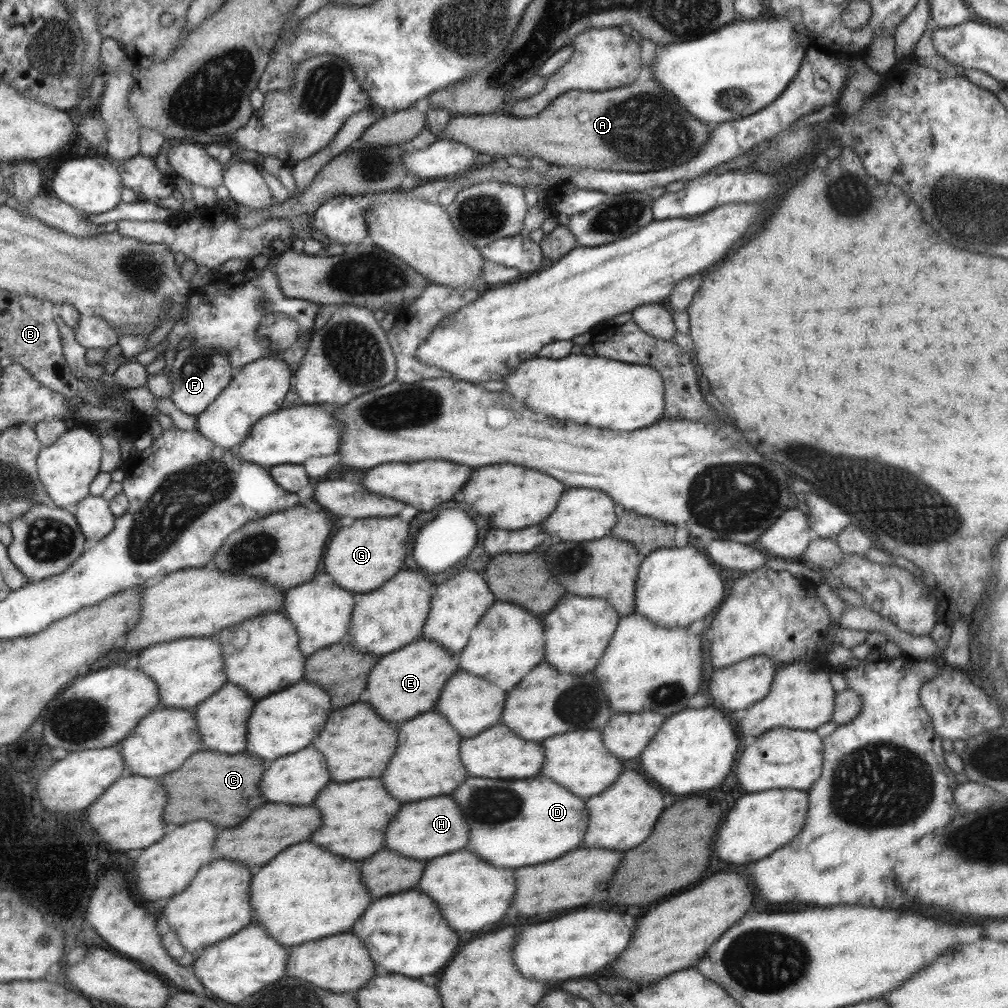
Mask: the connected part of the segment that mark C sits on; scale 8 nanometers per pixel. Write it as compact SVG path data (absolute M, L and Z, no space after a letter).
M208 749L195 752L186 759L181 768L161 777L168 794L168 804L164 807L164 821L169 827L202 819L210 820L222 828L240 824L244 818L250 816L254 808L266 802L258 792L264 768L265 761L262 758L258 760L258 756L250 754L226 756Z

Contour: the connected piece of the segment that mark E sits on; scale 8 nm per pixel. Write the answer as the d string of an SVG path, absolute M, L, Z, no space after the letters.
M420 638L410 642L401 650L379 657L379 661L370 671L364 700L384 720L406 722L418 714L435 710L444 684L452 673L460 669L456 662L459 662L458 655L448 652L434 640Z

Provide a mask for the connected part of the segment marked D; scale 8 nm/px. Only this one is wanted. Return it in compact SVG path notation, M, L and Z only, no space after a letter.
M542 774L532 780L490 780L468 776L451 794L458 806L462 806L466 824L470 808L470 844L467 848L498 868L522 868L560 858L568 850L580 846L590 821L582 798L572 796L564 786L560 788L554 780Z

